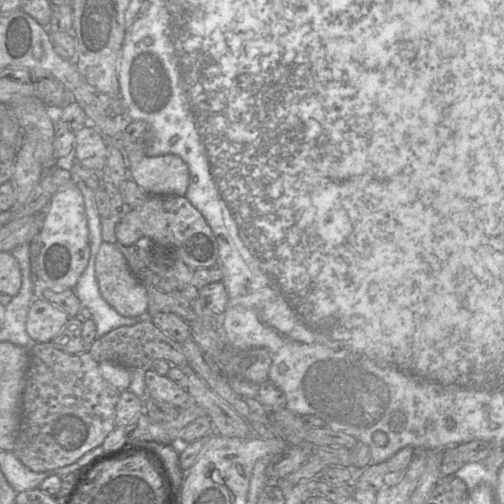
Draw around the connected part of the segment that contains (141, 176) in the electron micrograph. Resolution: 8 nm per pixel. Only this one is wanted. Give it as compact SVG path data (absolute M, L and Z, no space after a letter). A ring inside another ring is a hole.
M130 146L122 152L129 177L151 195L184 196L190 180L186 163L177 155L147 156Z

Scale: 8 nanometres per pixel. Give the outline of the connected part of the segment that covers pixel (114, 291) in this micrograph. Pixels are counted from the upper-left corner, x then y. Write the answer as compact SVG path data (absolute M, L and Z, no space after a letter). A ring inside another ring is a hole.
M101 243L95 258L95 275L103 298L119 314L135 317L148 312L146 289L114 244Z

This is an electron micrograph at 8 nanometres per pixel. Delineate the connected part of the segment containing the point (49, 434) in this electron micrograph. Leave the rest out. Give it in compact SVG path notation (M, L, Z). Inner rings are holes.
M46 342L32 343L28 348L28 356L21 428L13 452L25 467L34 472L43 472L72 464L85 453L102 445L116 428L116 404L120 393L106 382L98 362L88 352L69 354Z

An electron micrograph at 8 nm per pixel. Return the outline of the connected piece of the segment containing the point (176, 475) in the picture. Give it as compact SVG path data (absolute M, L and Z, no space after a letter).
M145 442L144 445L133 445L133 448L150 456L160 468L169 490L180 497L180 489L186 472L179 464L179 446L161 444L157 442Z

